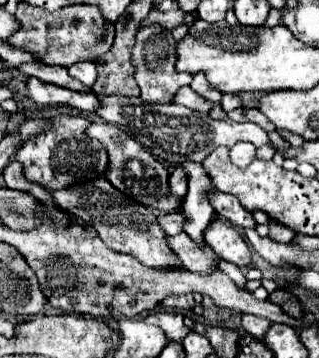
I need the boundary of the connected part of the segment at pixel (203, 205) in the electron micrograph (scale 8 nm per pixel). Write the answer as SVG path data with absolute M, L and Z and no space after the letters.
M183 161L181 167L187 169L187 177L189 177L189 191L183 201L183 215L187 217L185 233L195 237L195 241L199 241L203 237L203 229L209 225L211 215L215 213L209 201L209 191L211 189L215 191L215 187L201 163Z

